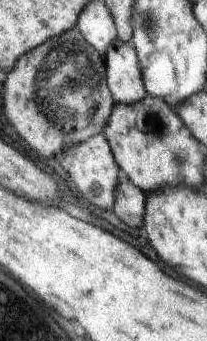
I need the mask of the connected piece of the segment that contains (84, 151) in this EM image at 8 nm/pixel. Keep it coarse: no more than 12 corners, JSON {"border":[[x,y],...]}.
{"border":[[103,131],[62,152],[78,195],[112,208],[118,165]]}

